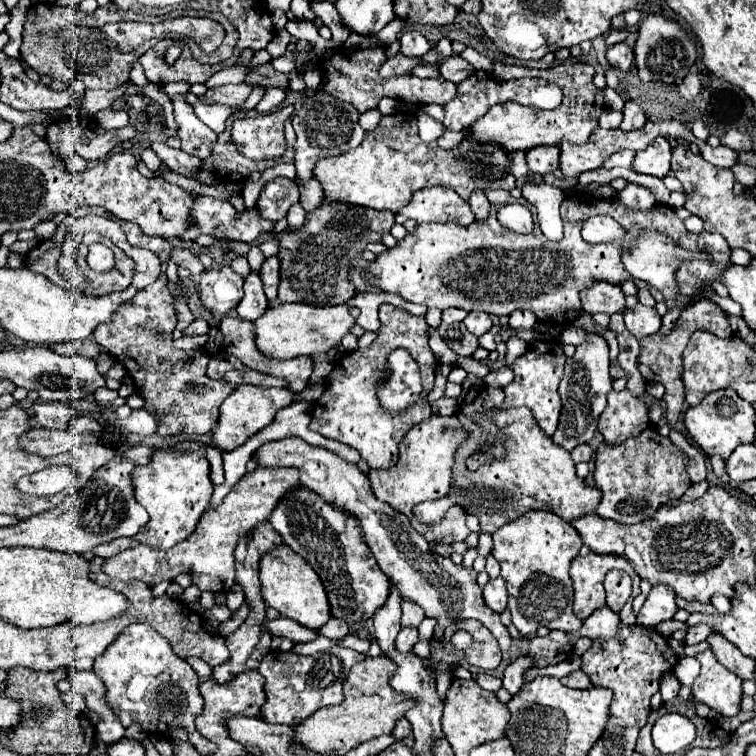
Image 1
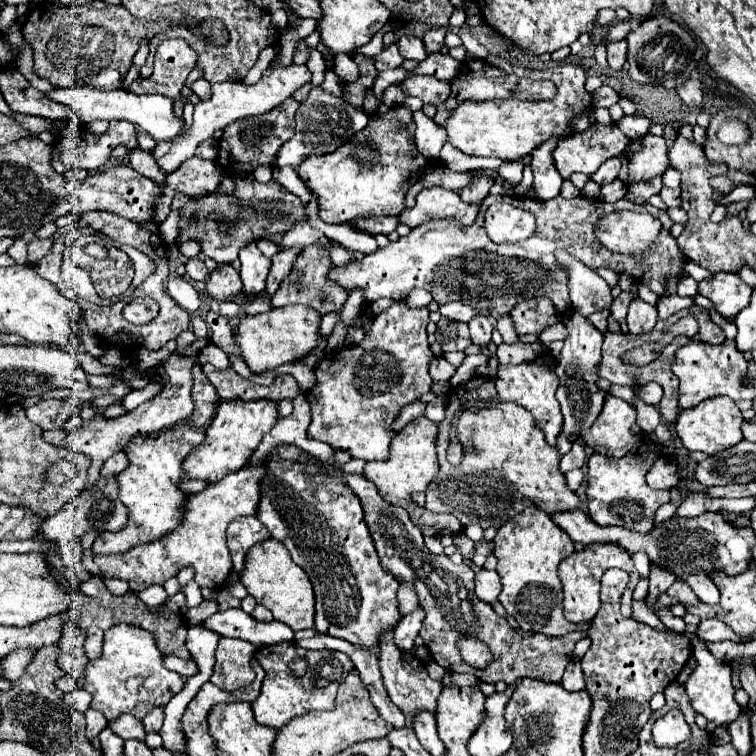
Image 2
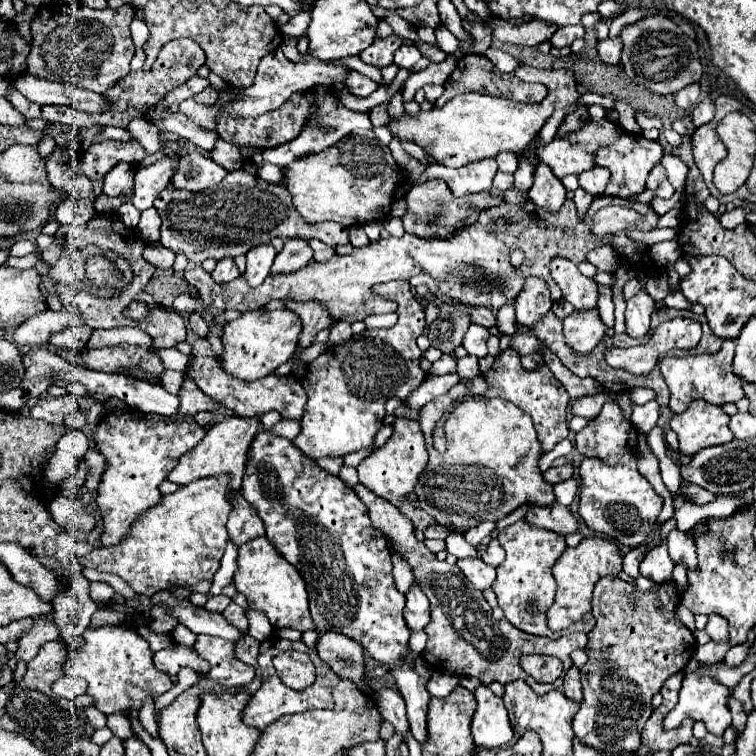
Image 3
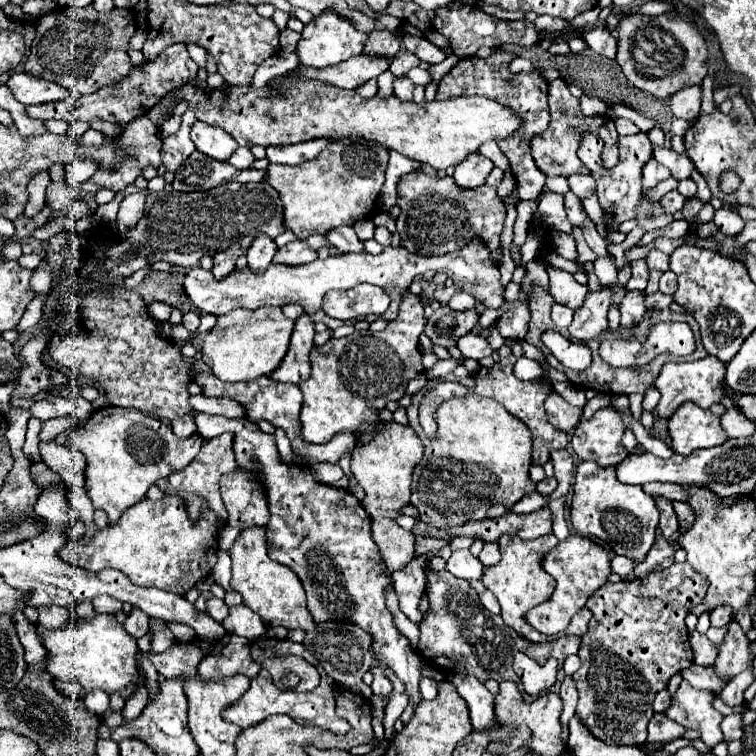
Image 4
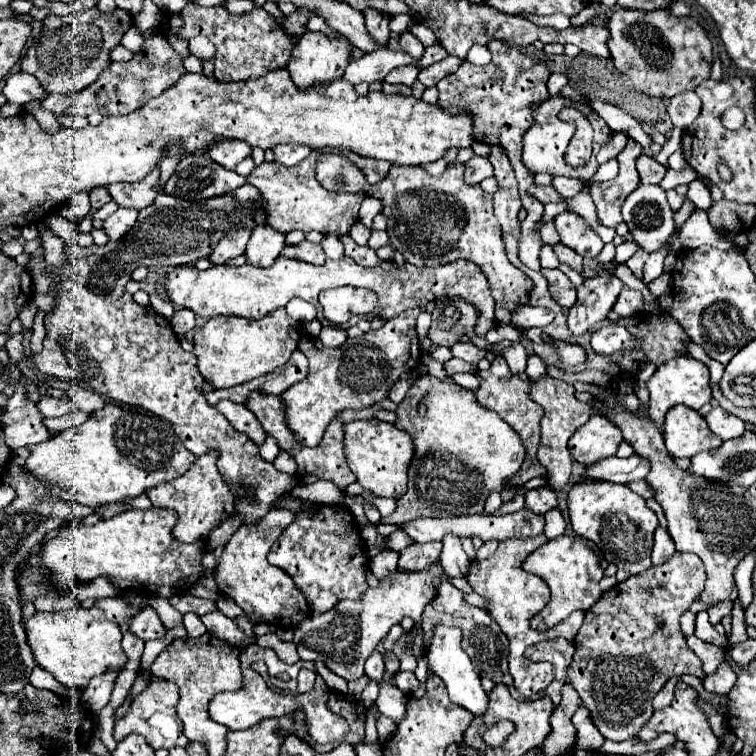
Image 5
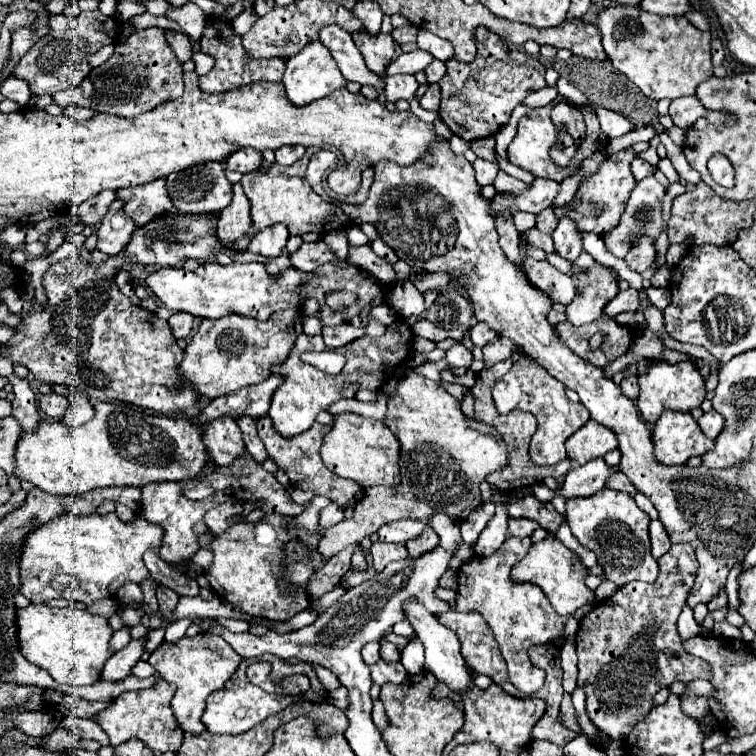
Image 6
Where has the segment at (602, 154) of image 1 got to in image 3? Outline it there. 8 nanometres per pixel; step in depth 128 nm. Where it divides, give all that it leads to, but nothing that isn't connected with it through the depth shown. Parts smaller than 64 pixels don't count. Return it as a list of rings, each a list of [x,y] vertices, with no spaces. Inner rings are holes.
[[[606,118],[604,120],[596,120],[596,122],[594,120],[588,120],[578,132],[568,134],[568,136],[556,136],[548,146],[544,146],[538,152],[540,154],[540,162],[548,164],[558,178],[564,178],[566,174],[582,174],[582,172],[592,170],[596,166],[594,156],[596,156],[598,146],[614,144],[618,138],[620,138],[618,126],[612,124],[612,122],[608,122]]]

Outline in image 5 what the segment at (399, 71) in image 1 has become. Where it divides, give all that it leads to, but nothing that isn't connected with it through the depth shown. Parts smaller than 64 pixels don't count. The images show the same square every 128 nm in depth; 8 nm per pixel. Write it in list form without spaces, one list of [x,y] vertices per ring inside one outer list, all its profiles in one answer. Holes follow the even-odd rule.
[[[368,8],[368,12],[364,12],[364,18],[366,18],[366,28],[368,28],[372,40],[380,46],[386,46],[390,40],[390,28],[388,28],[390,16],[384,12],[378,12],[374,8]]]

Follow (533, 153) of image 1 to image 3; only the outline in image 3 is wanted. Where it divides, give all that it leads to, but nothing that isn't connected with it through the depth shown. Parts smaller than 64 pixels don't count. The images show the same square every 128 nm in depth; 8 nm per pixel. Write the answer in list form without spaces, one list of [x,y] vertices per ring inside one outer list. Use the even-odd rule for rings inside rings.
[[[540,162],[534,170],[534,184],[528,196],[536,206],[560,208],[560,204],[566,200],[566,188],[560,178],[556,178],[554,172],[550,172],[548,166]]]

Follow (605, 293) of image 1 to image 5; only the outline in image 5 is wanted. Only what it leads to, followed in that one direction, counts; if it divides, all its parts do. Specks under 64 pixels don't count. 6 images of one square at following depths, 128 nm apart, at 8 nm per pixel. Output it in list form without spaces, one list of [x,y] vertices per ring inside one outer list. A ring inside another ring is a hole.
[[[554,268],[554,270],[542,270],[542,274],[548,280],[550,286],[550,296],[564,308],[572,308],[572,304],[576,304],[576,288],[574,284],[568,280],[568,276]]]

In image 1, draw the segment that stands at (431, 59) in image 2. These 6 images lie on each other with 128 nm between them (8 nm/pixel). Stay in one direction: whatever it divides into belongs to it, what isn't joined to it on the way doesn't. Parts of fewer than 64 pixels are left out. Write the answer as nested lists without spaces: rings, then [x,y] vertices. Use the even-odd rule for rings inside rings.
[[[452,56],[452,58],[446,58],[446,60],[440,60],[438,64],[440,68],[440,74],[442,78],[454,82],[454,84],[460,84],[464,82],[468,76],[472,76],[472,72],[476,70],[470,62],[466,62],[462,56]]]

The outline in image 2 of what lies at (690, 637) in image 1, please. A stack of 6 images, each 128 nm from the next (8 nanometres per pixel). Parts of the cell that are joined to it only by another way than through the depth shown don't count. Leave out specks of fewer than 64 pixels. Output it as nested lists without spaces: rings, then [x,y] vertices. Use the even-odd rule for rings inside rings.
[[[702,620],[698,624],[698,630],[696,630],[696,636],[704,642],[720,642],[720,640],[734,640],[734,642],[746,642],[746,640],[740,640],[724,622],[718,622],[718,620]]]

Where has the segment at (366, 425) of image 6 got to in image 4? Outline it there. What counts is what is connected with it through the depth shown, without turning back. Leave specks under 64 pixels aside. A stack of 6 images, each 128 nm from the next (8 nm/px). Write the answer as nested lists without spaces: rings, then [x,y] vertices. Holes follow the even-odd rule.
[[[396,422],[384,424],[384,428],[378,432],[378,436],[372,442],[354,450],[350,470],[356,482],[366,492],[362,506],[366,508],[368,516],[372,518],[384,516],[384,518],[394,518],[394,520],[404,516],[402,508],[410,504],[412,470],[422,460],[422,454],[424,454],[424,446],[418,434],[410,426],[402,426]]]

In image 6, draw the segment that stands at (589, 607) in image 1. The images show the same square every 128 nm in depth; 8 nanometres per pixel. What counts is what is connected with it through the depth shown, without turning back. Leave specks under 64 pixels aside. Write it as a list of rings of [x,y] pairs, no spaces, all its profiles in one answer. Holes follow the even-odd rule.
[[[548,536],[542,542],[534,542],[530,552],[512,568],[512,578],[516,582],[532,582],[536,586],[540,586],[544,590],[544,594],[548,596],[552,608],[558,614],[574,614],[578,608],[582,606],[592,606],[596,602],[596,594],[594,590],[590,590],[586,586],[586,578],[588,578],[588,568],[582,564],[580,556],[576,552],[572,552],[570,548],[566,548],[560,540],[556,540],[554,536]]]

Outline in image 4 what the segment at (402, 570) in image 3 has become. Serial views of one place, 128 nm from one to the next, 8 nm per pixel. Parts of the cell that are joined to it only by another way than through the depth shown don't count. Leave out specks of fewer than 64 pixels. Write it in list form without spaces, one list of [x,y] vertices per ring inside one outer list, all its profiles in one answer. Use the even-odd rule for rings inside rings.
[[[390,518],[372,520],[372,534],[374,534],[374,540],[378,542],[380,554],[390,572],[404,568],[404,564],[416,556],[414,534],[400,528],[394,520]]]

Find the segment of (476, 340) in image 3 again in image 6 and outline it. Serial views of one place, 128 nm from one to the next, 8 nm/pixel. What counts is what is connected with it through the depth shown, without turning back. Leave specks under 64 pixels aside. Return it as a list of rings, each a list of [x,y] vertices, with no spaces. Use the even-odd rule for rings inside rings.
[[[454,344],[450,350],[446,350],[446,360],[448,360],[452,366],[470,368],[470,364],[474,362],[474,356],[472,356],[472,352],[470,352],[464,344]]]

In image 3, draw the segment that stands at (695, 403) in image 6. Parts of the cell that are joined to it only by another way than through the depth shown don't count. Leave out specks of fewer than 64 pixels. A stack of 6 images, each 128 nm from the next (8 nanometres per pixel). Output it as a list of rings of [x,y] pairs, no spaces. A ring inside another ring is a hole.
[[[728,340],[722,344],[722,348],[716,354],[696,354],[696,356],[666,356],[660,362],[660,370],[664,380],[670,386],[670,410],[672,412],[684,412],[694,400],[706,400],[712,404],[726,404],[726,402],[738,402],[744,398],[742,390],[742,378],[734,374],[732,370],[732,358],[734,358],[734,342]]]

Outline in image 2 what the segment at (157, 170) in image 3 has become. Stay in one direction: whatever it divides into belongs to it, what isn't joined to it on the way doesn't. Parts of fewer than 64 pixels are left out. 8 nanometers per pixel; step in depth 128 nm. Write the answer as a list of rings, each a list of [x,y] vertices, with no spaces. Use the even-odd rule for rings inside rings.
[[[276,60],[270,64],[270,68],[264,72],[264,76],[254,84],[254,86],[244,86],[240,82],[220,82],[220,84],[212,84],[212,98],[202,100],[200,104],[196,104],[193,113],[193,123],[190,130],[178,138],[174,138],[172,148],[168,154],[164,154],[158,160],[158,166],[170,174],[174,172],[186,158],[194,156],[194,150],[200,142],[208,140],[214,130],[222,130],[228,124],[232,124],[238,118],[248,118],[248,116],[260,116],[272,108],[276,108],[278,104],[282,104],[288,96],[292,96],[294,90],[298,90],[300,86],[304,86],[306,82],[310,82],[310,72],[306,66],[288,66],[288,68],[280,68],[276,64]],[[272,68],[272,72],[270,72]]]

